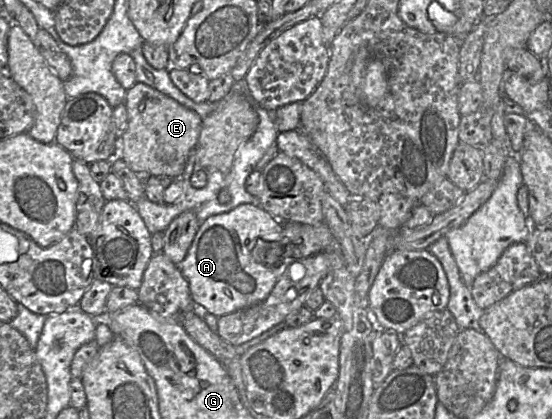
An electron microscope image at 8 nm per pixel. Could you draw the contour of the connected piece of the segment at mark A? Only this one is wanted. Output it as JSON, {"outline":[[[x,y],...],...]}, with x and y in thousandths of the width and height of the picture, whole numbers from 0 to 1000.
{"outline":[[[467,482],[437,487],[437,489],[426,494],[424,499],[420,499],[418,504],[382,513],[362,535],[359,551],[348,575],[348,582],[346,582],[333,621],[324,632],[333,661],[342,673],[344,699],[348,706],[348,716],[350,716],[351,726],[355,728],[355,735],[364,737],[368,745],[377,745],[393,757],[400,757],[404,752],[411,752],[411,749],[428,745],[431,740],[467,726],[467,723],[478,718],[487,706],[487,702],[495,692],[498,678],[502,675],[504,666],[511,659],[511,654],[520,642],[520,637],[529,625],[545,618],[545,616],[536,616],[531,609],[518,609],[518,585],[516,585],[516,606],[513,609],[511,618],[504,628],[500,628],[500,630],[469,628],[458,611],[458,592],[462,589],[466,573],[469,568],[475,568],[482,575],[505,575],[507,578],[509,573],[514,570],[514,563],[513,563],[511,527],[505,527],[493,511],[489,511],[480,499],[476,499],[467,487]]]}

